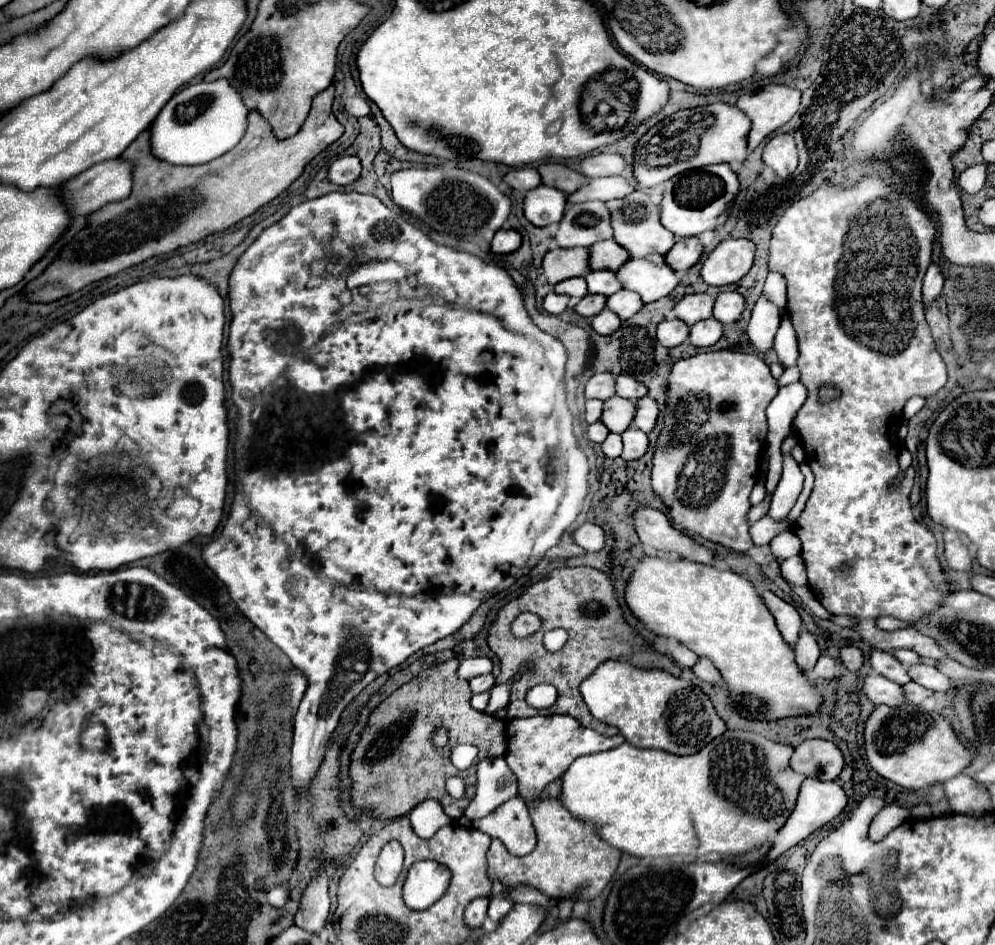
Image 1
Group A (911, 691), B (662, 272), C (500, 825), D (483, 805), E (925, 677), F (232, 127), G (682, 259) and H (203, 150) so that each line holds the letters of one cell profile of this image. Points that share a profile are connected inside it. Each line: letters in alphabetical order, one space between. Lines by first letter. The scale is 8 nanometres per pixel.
A
B
C
D
E
F H
G

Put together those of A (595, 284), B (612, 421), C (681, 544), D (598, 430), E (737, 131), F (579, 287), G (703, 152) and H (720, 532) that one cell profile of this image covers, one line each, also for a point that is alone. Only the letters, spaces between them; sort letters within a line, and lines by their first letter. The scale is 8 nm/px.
A
B
C
D
E G
F
H

